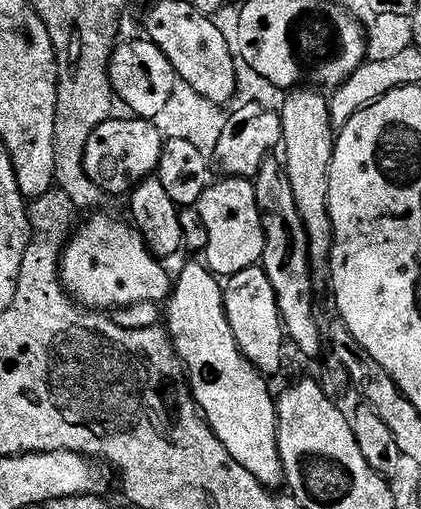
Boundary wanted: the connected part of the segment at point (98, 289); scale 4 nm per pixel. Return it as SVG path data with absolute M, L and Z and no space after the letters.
M127 209L118 211L116 218L96 213L100 212L89 213L92 215L75 227L64 247L64 257L60 259L64 289L87 309L112 312L116 306L117 315L130 314L144 304L163 303L170 285L170 270L160 259L161 251Z

